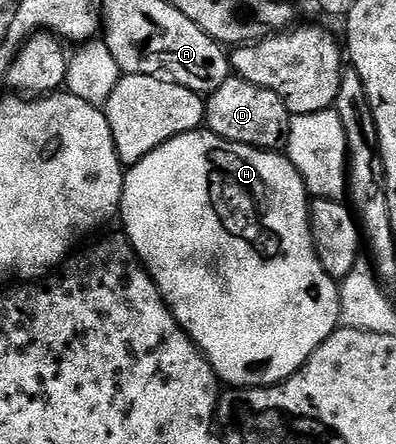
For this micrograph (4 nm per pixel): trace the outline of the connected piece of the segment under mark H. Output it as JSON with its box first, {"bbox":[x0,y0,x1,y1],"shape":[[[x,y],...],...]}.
{"bbox":[120,127,342,389],"shape":[[[205,127],[168,139],[160,147],[156,147],[156,151],[144,155],[144,159],[140,159],[125,170],[120,210],[122,225],[126,228],[124,236],[130,242],[138,260],[148,271],[148,275],[156,283],[176,323],[206,356],[223,386],[256,389],[264,385],[279,385],[281,381],[289,379],[297,369],[302,368],[307,359],[332,336],[335,329],[339,328],[342,319],[340,311],[342,294],[339,282],[333,281],[328,271],[324,271],[310,234],[311,200],[300,171],[296,171],[296,167],[285,152],[257,149],[244,143],[232,143],[228,139],[220,139],[220,135],[211,133]]]}

